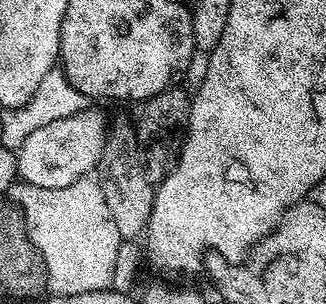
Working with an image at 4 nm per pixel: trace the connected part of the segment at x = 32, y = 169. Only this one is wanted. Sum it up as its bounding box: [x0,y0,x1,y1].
[16,107,107,189]

